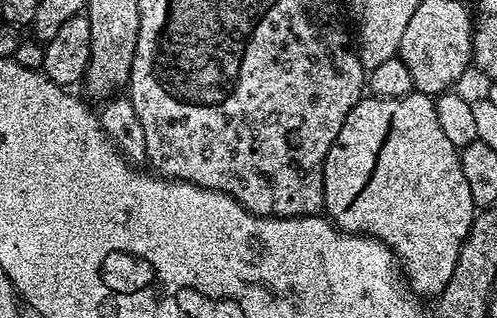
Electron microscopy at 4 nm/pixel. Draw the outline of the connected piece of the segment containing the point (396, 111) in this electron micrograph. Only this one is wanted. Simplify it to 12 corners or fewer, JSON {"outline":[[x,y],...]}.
{"outline":[[364,96],[324,214],[437,296],[476,213],[435,99]]}

